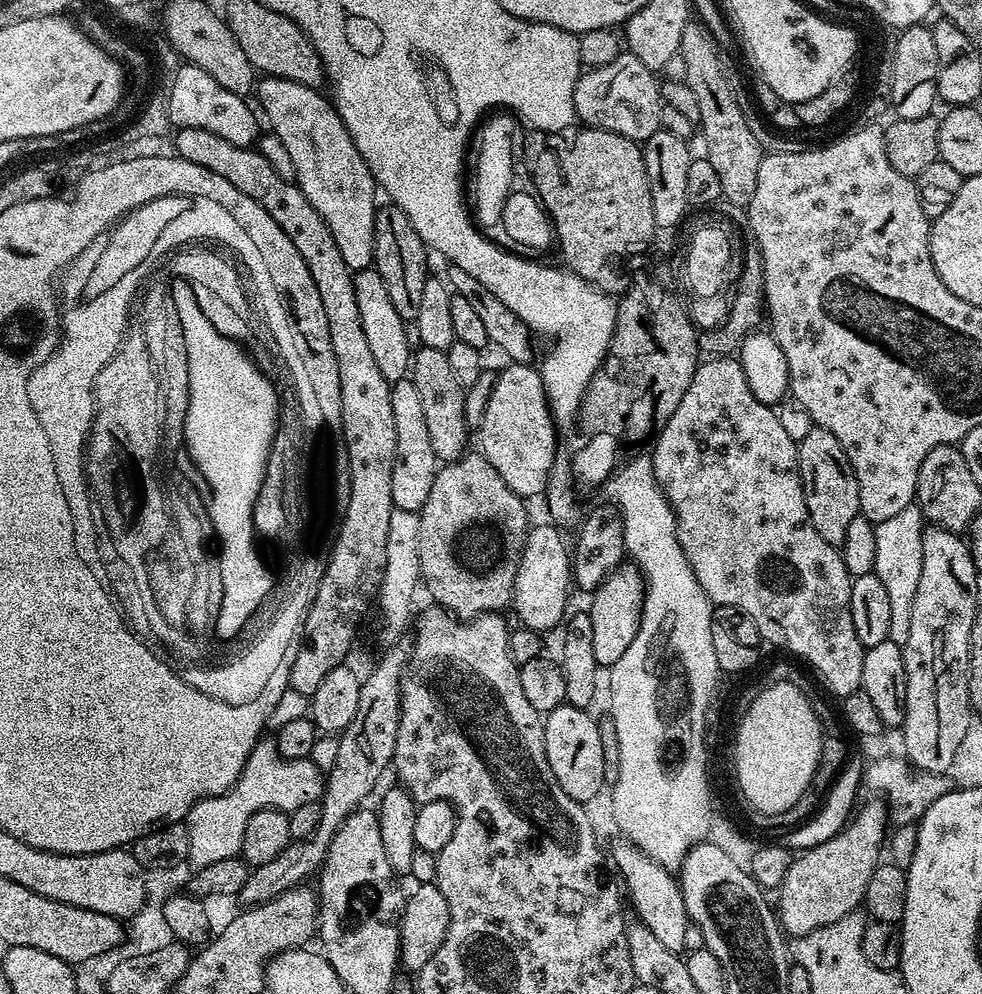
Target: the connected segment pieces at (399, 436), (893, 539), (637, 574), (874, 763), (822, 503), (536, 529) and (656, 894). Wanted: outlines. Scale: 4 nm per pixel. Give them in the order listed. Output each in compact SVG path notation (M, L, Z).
M410 378L395 381L390 394L390 406L394 409L394 474L390 477L392 506L398 510L419 513L420 508L430 495L430 486L438 471L438 461L434 446L430 442L430 429L426 427L426 413L422 410L422 398L418 386Z
M915 503L906 506L906 510L886 518L886 522L876 525L878 554L874 556L875 574L882 578L886 594L890 597L890 630L888 639L903 645L910 634L911 607L918 589L918 580L922 573L922 540L926 527L924 513Z
M624 562L602 582L602 586L591 593L590 615L594 626L594 658L597 665L610 666L626 654L630 642L640 629L640 616L644 613L646 585L643 575L635 563Z
M884 757L877 760L868 760L864 764L863 772L863 791L869 792L869 797L875 798L883 803L888 819L895 827L901 828L907 824L916 824L926 814L926 810L930 806L934 806L934 802L938 802L938 798L942 798L946 793L953 791L954 783L951 777L945 773L931 773L930 770L920 769L918 765L912 763L911 760L903 757Z
M812 426L809 429L804 437L799 437L796 450L808 511L807 523L812 524L826 542L839 546L844 543L850 522L860 515L858 482L838 438L825 428Z
M533 523L529 527L528 537L520 552L520 565L514 578L510 605L523 627L541 634L547 634L551 628L561 627L569 611L568 587L571 589L574 584L569 545L564 545L564 540L560 537L561 529L555 523L547 523Z
M619 842L612 848L612 856L610 852L610 864L611 867L617 868L620 871L619 879L625 880L628 883L628 892L626 888L626 896L630 901L630 908L634 913L635 919L640 920L646 926L646 930L652 931L654 935L658 937L658 942L662 942L662 946L666 946L666 950L671 952L683 953L685 949L689 947L688 944L688 928L690 932L690 921L688 918L688 911L686 910L686 902L682 898L680 893L680 886L677 877L673 875L667 868L663 868L661 864L655 864L649 856L644 853L641 848L637 848L635 844L629 844L627 842Z

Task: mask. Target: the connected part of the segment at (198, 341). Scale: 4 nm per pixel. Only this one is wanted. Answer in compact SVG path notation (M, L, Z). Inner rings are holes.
M179 280L172 284L170 299L180 315L188 359L188 423L184 425L183 443L188 446L193 460L198 462L198 473L204 483L213 487L214 506L220 506L228 514L230 510L236 510L238 514L238 510L242 512L244 506L246 512L258 487L261 468L267 456L272 453L272 439L278 435L276 419L280 416L280 400L276 397L277 385L265 383L255 368L252 368L253 363L237 351L237 345L210 327L200 314L192 287L181 284Z

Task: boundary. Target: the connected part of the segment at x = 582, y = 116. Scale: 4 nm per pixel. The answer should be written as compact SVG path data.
M621 51L614 62L581 71L574 86L574 110L581 125L610 130L626 138L643 142L650 134L661 131L660 115L664 109L660 94L661 81L630 51Z

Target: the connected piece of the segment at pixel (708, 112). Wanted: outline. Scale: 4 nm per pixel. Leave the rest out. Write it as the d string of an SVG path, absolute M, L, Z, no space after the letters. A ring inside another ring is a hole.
M689 22L686 30L682 30L678 55L682 62L686 62L684 80L690 90L694 90L694 98L698 98L698 128L704 131L704 144L708 147L706 158L722 182L722 197L747 209L750 198L754 198L754 186L758 186L758 166L763 162L766 152L760 149L760 140L755 130L748 125L732 93L732 84L724 73L724 60L720 57L720 48L711 30L704 24Z

